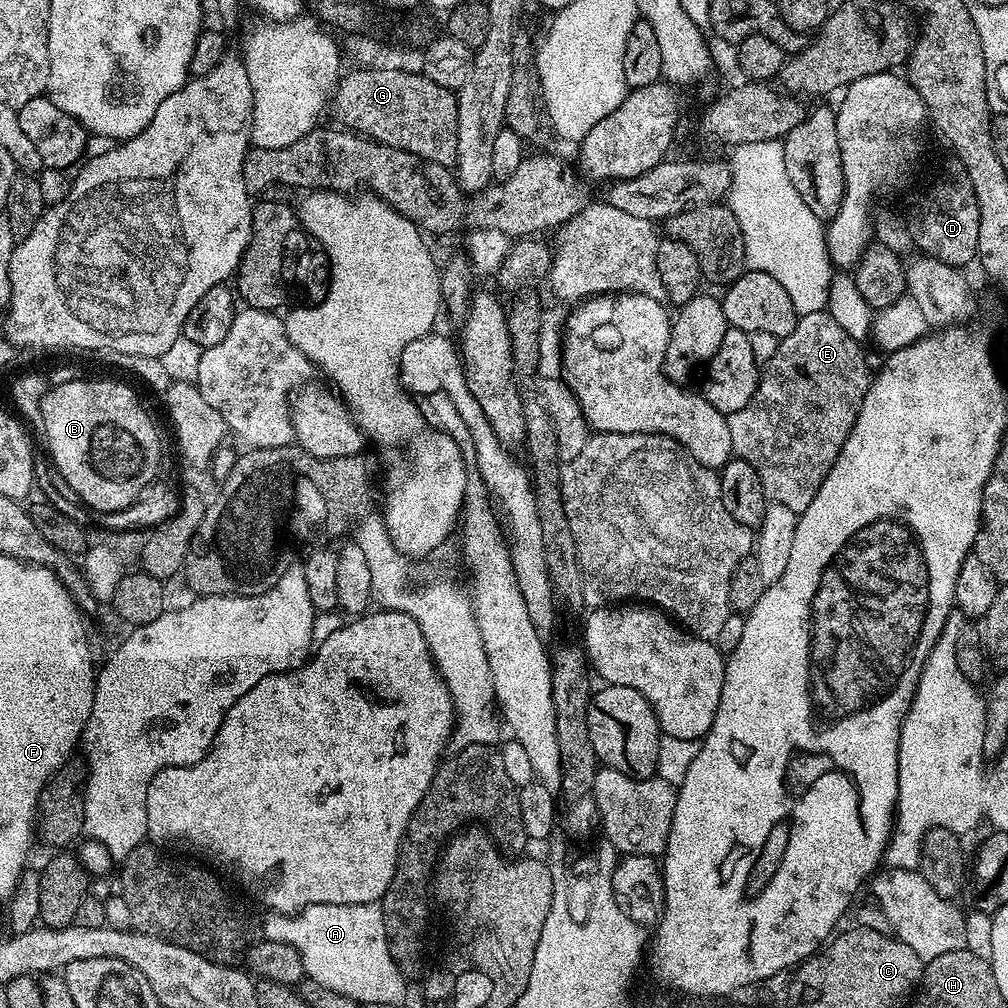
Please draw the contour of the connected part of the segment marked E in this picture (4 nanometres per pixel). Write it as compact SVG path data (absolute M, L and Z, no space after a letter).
M828 311L800 316L794 330L779 341L768 365L763 365L754 398L742 410L727 413L730 442L739 459L750 462L758 472L825 472L830 474L854 422L866 390L872 384L873 369L868 369L861 341L850 338Z

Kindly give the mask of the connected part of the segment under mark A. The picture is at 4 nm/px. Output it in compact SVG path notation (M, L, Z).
M309 904L307 908L295 914L287 912L267 913L262 924L262 936L265 940L286 942L298 950L307 979L322 982L322 986L330 990L338 990L338 994L346 994L357 1002L373 1000L376 1004L405 1003L406 995L402 990L402 982L396 970L389 964L385 955L384 931L381 928L380 912L369 904Z

